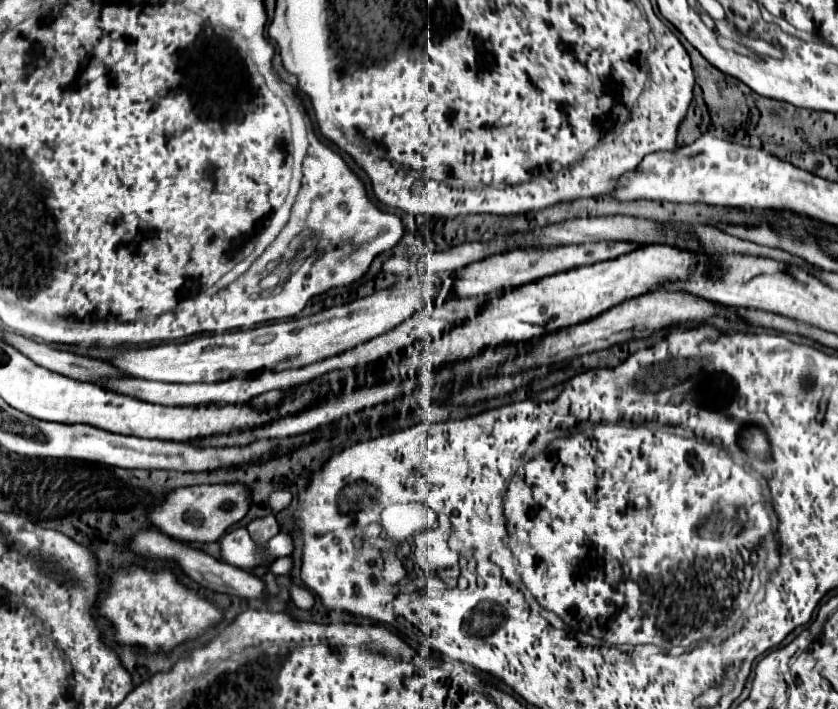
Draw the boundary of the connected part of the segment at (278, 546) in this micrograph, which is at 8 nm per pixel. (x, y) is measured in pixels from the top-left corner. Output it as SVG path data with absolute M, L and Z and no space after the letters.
M280 531L276 537L272 537L272 543L268 543L268 547L266 547L266 553L268 553L268 557L272 555L272 557L286 557L286 555L290 555L294 551L294 539L292 539L292 535L290 533L286 533L286 531Z

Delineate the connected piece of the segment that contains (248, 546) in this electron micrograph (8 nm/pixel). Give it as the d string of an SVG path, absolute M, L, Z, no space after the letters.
M236 527L222 539L222 559L240 569L252 569L262 563L262 555L252 545L246 527Z

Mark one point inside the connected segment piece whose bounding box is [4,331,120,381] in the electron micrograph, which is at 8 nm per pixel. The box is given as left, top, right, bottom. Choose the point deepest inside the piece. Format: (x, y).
(67, 363)

